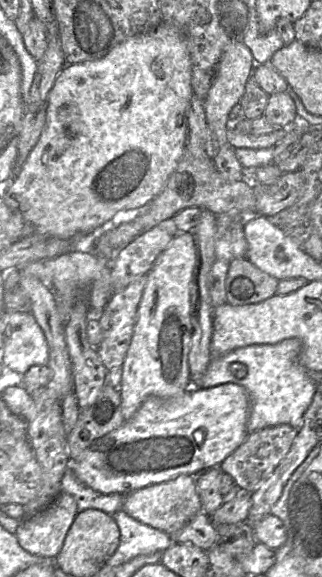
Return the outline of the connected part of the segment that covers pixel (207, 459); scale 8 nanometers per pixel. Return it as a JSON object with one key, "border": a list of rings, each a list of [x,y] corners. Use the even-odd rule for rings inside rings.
{"border":[[[190,382],[190,388],[177,396],[148,398],[129,420],[94,441],[79,460],[69,458],[68,469],[72,469],[83,484],[101,494],[127,495],[180,475],[197,476],[207,469],[218,467],[245,441],[249,411],[248,393],[240,385],[225,383],[210,388],[196,388]]]}

